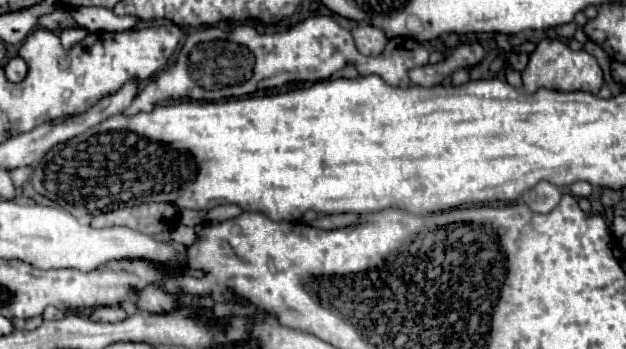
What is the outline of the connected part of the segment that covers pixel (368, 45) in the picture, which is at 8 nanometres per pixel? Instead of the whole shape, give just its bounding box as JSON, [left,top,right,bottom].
[351,24,387,56]

